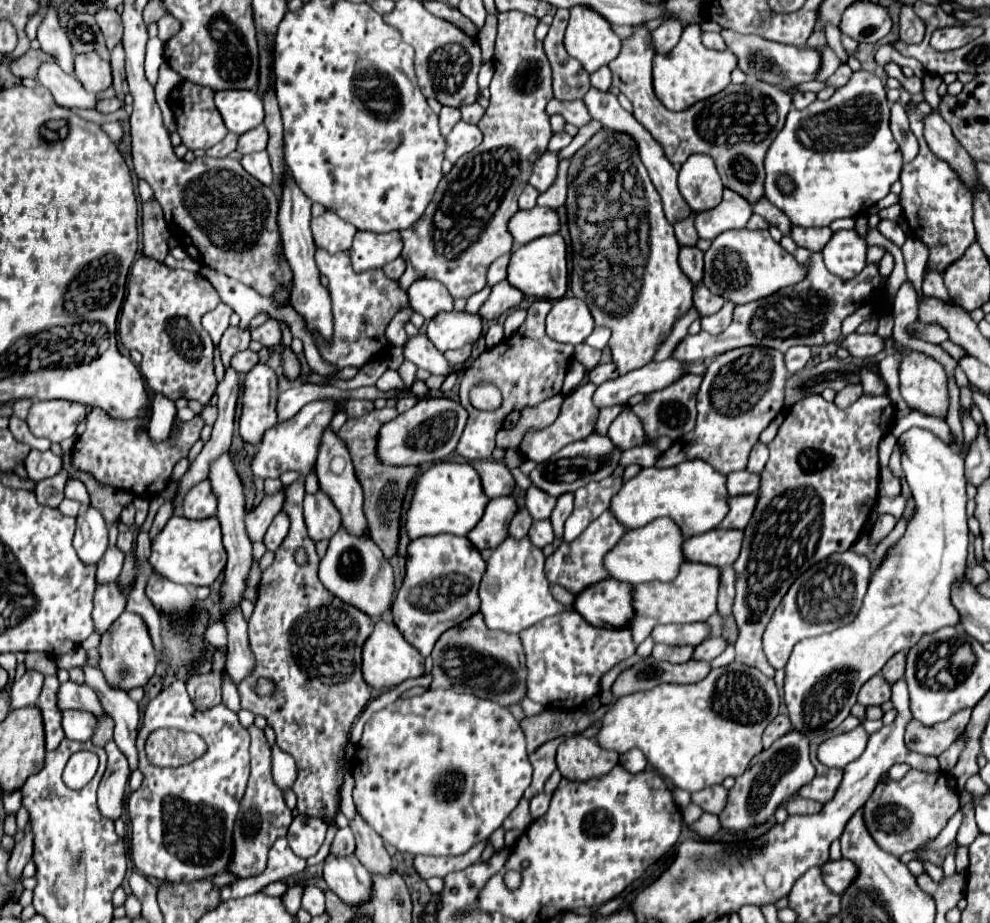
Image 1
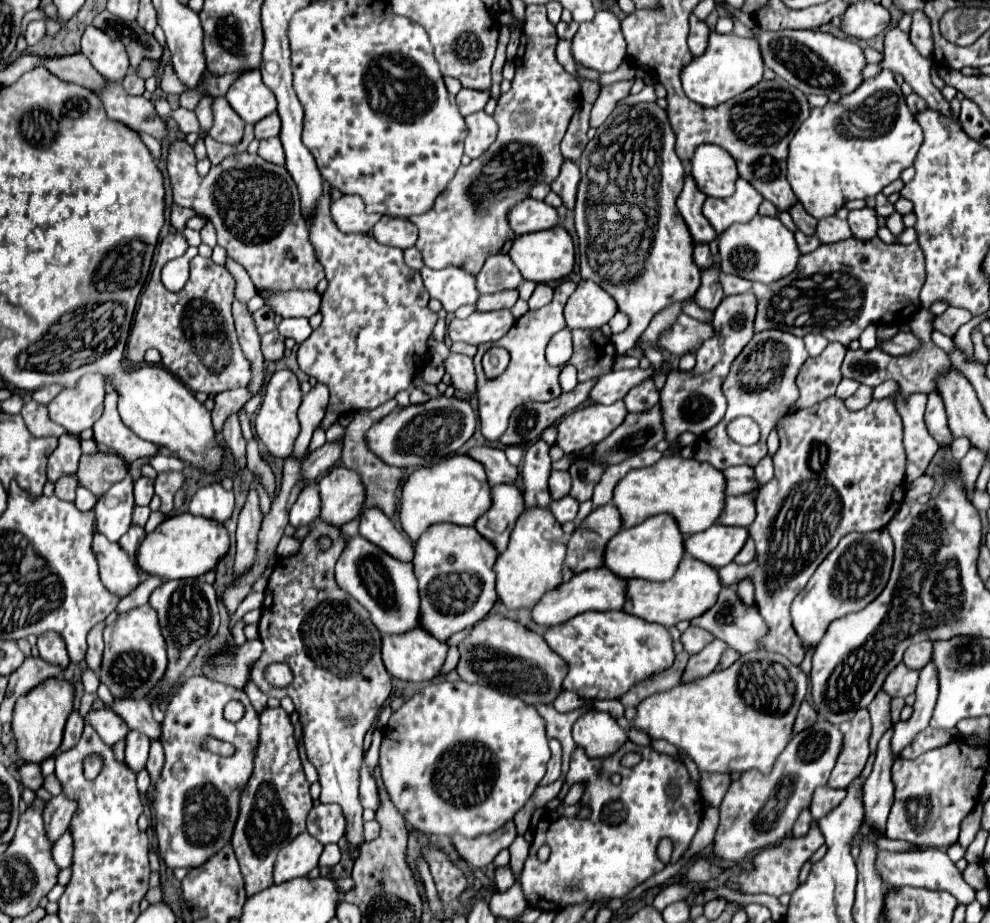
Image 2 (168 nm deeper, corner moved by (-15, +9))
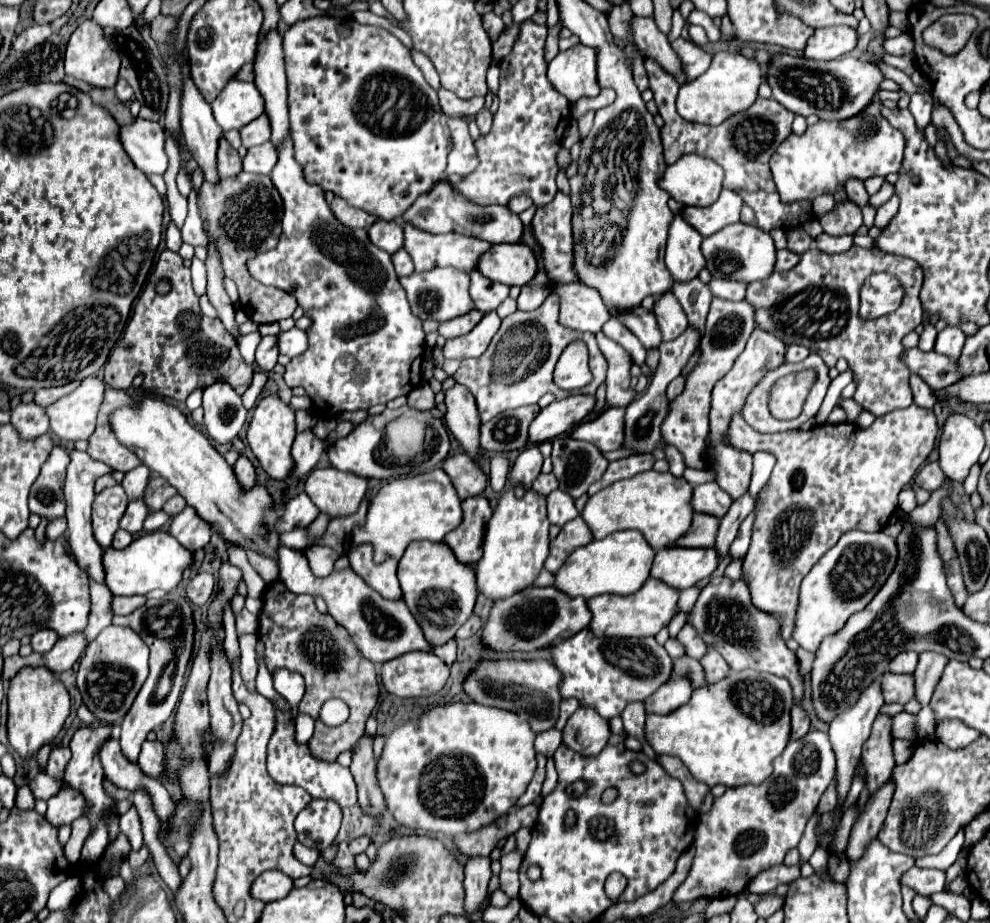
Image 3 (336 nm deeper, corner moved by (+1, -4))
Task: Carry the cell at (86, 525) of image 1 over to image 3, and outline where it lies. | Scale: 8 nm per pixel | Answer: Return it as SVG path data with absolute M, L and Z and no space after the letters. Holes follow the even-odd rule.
M122 485L108 487L96 495L92 505L92 529L102 549L110 547L112 537L118 529L118 523L126 511L126 505L128 505L128 499Z

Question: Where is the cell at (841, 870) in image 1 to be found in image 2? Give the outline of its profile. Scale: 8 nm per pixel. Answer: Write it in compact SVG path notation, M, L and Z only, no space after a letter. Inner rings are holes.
M920 848L916 852L880 852L880 876L884 884L894 886L918 886L928 890L946 890L950 892L960 904L970 904L974 900L974 888L970 888L962 872L956 868L956 864L948 858L946 850L938 848Z

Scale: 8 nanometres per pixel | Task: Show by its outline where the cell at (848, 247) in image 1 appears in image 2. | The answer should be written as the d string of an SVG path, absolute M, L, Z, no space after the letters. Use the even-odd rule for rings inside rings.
M862 208L862 210L850 210L848 214L848 224L852 228L852 234L862 240L870 240L876 236L878 222L876 222L876 210L872 208Z

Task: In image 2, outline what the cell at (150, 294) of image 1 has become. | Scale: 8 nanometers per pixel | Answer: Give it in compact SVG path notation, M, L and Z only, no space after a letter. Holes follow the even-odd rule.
M168 234L158 246L148 286L142 290L138 310L130 328L126 344L126 360L130 368L144 362L148 348L156 348L162 354L162 364L174 376L178 376L192 392L218 394L224 390L248 386L252 380L250 362L244 356L232 320L234 278L230 272L210 258L196 256L190 262L190 280L182 292L170 292L160 282L160 270L166 262L182 256L188 250L184 234ZM192 364L192 370L188 366Z

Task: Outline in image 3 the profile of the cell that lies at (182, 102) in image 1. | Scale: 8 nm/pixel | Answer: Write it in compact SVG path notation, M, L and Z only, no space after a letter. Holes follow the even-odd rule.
M220 137L220 145L218 145L218 157L216 157L216 169L220 173L220 177L232 177L236 173L242 171L242 161L238 157L238 151L224 139Z

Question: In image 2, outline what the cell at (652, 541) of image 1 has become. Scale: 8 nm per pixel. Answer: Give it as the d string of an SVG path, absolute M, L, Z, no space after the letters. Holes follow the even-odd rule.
M656 514L644 522L622 528L612 536L604 548L604 566L620 578L644 578L644 580L670 580L676 572L676 564L684 556L684 536L676 528L676 520L668 514Z

